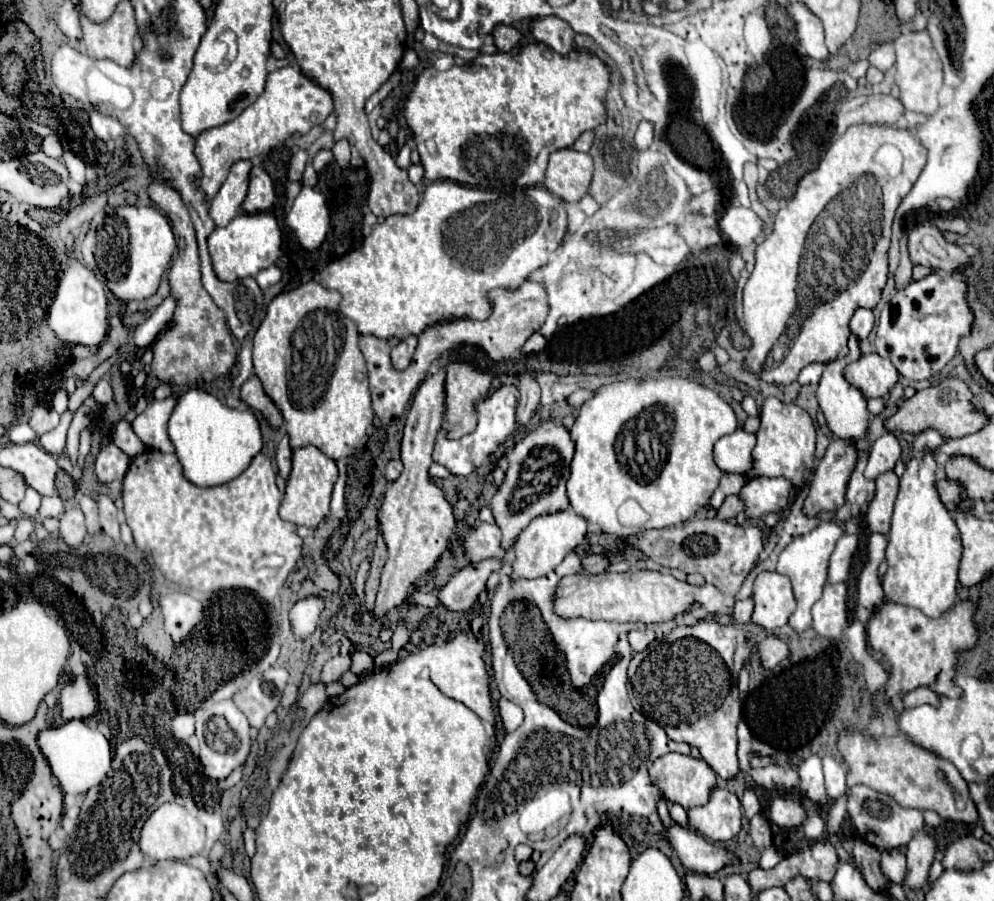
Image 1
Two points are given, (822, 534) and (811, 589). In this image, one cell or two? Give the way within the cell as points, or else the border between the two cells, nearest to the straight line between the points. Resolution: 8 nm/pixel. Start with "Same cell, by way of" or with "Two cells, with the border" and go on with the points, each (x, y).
Same cell, by way of (812, 562)

